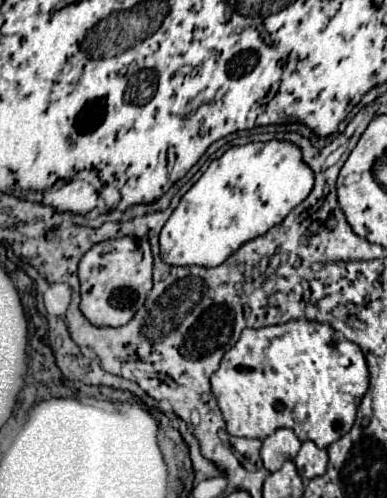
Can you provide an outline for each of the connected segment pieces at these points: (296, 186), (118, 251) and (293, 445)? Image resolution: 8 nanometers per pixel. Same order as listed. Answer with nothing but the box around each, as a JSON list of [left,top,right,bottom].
[[160,141,312,267],[78,237,152,327],[262,429,300,471]]

